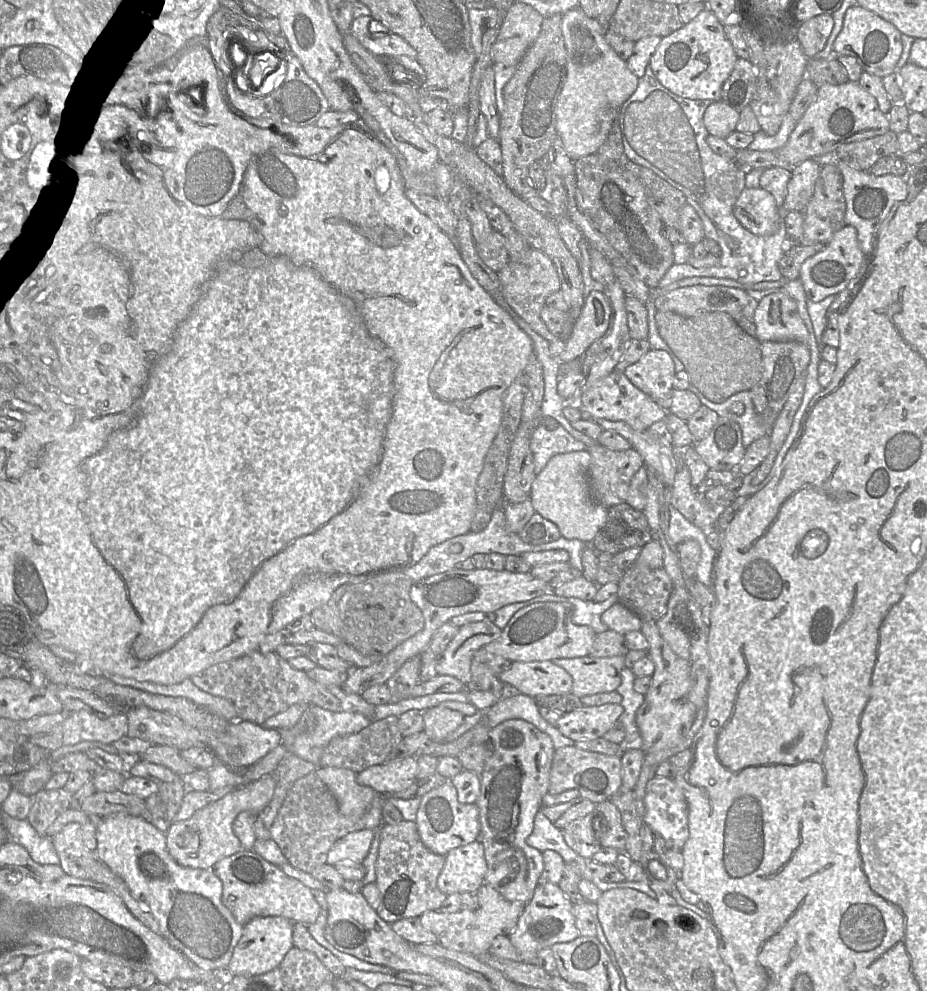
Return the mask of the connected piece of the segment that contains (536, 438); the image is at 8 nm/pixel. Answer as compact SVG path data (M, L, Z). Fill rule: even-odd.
M540 423L531 435L530 449L533 454L535 474L538 475L553 456L561 453L587 450L588 447L574 439L562 425L549 431ZM559 437L567 439L565 446L558 445L557 440Z

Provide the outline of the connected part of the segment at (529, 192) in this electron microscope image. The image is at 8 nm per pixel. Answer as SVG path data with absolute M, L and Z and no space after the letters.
M561 14L544 17L541 30L517 65L516 72L505 85L504 110L500 120L499 142L503 157L503 179L506 185L519 197L537 196L538 191L532 186L529 177L529 167L539 161L551 148L556 132L556 104L567 78L567 52L561 29Z

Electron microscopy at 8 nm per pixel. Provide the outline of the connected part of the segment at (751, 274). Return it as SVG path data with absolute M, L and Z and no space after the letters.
M649 65L645 74L639 78L637 89L623 103L619 111L619 123L624 152L634 163L644 166L659 177L666 180L686 197L687 204L691 205L702 220L706 239L715 240L721 248L720 263L716 266L695 268L692 265L673 264L660 280L660 288L689 277L729 278L743 285L753 285L763 281L780 281L783 276L779 270L779 261L787 250L788 235L784 224L786 213L780 208L780 227L770 236L758 236L737 220L733 207L741 192L747 188L760 187L760 178L765 169L752 169L745 173L741 166L732 159L716 154L708 145L709 133L704 125L704 112L713 101L692 100L675 95L662 86L654 76Z

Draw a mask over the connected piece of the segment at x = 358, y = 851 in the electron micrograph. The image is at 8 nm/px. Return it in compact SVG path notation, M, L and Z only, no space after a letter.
M370 829L348 833L337 840L327 855L326 863L336 865L338 863L359 863L369 853L375 831Z

